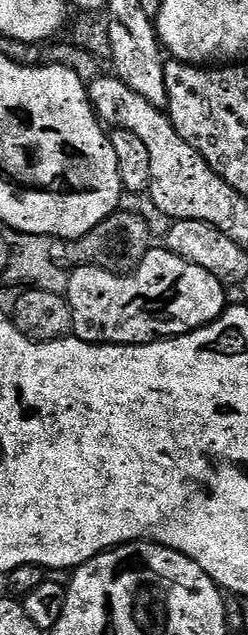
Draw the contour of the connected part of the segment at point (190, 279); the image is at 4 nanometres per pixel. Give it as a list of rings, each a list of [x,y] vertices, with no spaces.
[[[166,248],[148,250],[145,260],[137,264],[135,270],[127,274],[114,274],[96,266],[76,266],[70,271],[65,295],[73,312],[73,334],[82,342],[110,344],[113,346],[141,346],[144,342],[154,342],[165,338],[177,338],[180,334],[192,334],[223,315],[229,305],[228,291],[205,268],[181,260]]]

